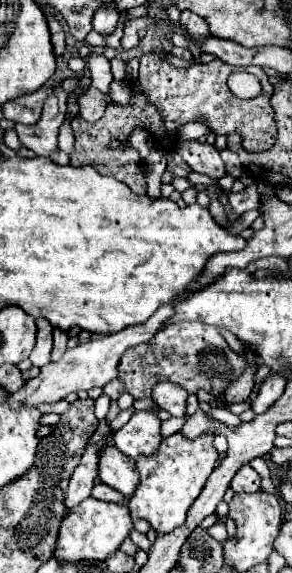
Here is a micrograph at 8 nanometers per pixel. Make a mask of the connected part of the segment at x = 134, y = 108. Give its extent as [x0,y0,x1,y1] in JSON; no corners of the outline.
[70,53,276,195]

